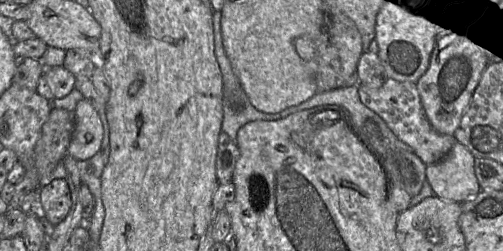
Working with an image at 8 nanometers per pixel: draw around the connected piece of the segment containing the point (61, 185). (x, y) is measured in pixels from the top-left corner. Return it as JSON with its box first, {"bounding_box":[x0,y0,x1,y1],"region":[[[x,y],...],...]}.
{"bounding_box":[38,179,72,226],"region":[[[55,179],[39,188],[38,215],[56,226],[68,215],[72,206],[71,192],[66,179]]]}

